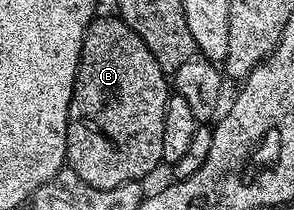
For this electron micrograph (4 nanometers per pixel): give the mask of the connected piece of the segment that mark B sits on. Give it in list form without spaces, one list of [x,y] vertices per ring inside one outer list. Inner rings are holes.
[[[118,17],[92,19],[83,35],[83,48],[69,105],[66,166],[77,173],[81,181],[106,191],[117,185],[146,180],[146,175],[163,163],[161,136],[165,133],[168,94],[168,72],[157,65],[157,57],[149,53],[149,45],[145,45],[145,41],[141,41],[127,23]]]

